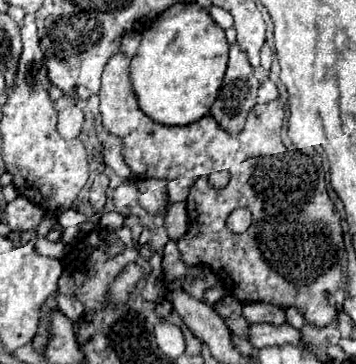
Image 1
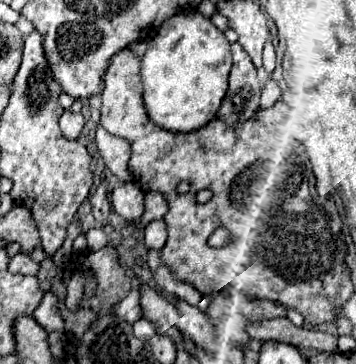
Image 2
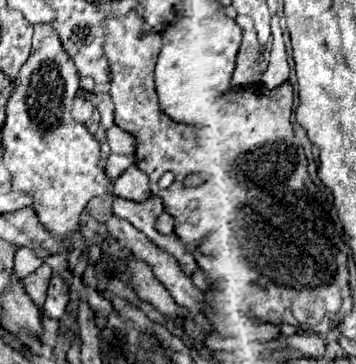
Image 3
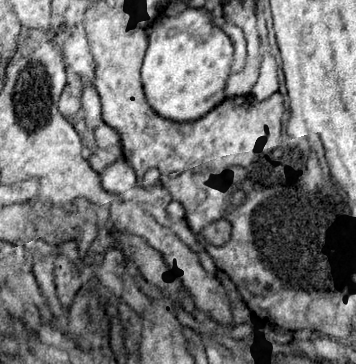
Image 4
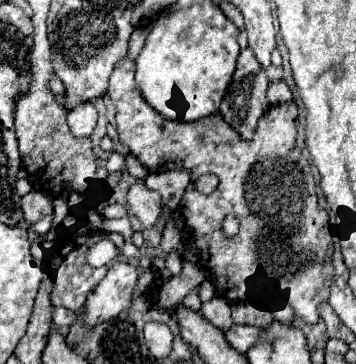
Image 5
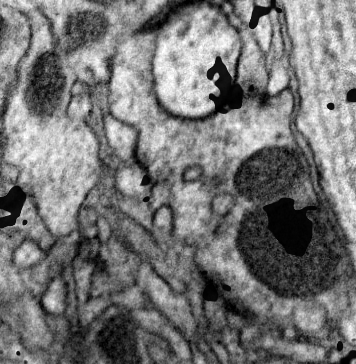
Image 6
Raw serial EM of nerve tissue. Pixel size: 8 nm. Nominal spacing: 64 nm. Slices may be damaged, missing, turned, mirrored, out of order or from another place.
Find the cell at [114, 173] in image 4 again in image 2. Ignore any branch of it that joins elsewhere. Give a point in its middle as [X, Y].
[128, 199]

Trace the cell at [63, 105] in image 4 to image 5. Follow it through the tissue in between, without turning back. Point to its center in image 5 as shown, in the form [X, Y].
[83, 118]

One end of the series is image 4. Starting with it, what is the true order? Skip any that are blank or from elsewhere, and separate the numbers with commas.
4, 3, 6, 2, 1, 5

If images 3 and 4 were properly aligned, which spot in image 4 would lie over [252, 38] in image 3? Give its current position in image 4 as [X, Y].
[241, 50]

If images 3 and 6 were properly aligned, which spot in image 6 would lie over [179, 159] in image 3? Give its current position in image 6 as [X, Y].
[177, 152]

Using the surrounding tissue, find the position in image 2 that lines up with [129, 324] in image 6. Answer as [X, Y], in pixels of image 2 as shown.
[121, 336]

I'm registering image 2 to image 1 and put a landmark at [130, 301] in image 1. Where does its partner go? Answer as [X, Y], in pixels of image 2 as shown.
[111, 318]

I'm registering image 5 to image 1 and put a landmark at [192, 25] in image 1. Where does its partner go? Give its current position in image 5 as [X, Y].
[203, 20]

